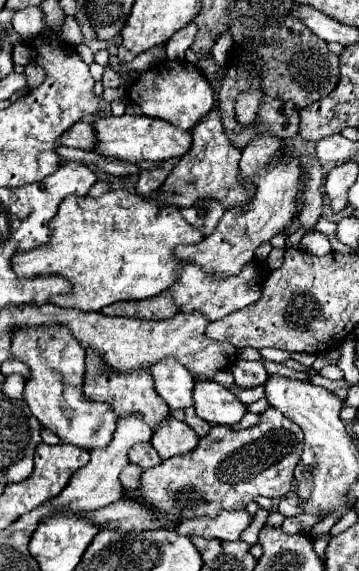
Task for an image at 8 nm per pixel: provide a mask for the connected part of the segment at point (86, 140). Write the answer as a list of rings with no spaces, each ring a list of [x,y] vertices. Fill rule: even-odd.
[[[76,122],[68,132],[64,132],[60,144],[80,148],[80,150],[92,150],[98,144],[94,126],[90,122]]]

